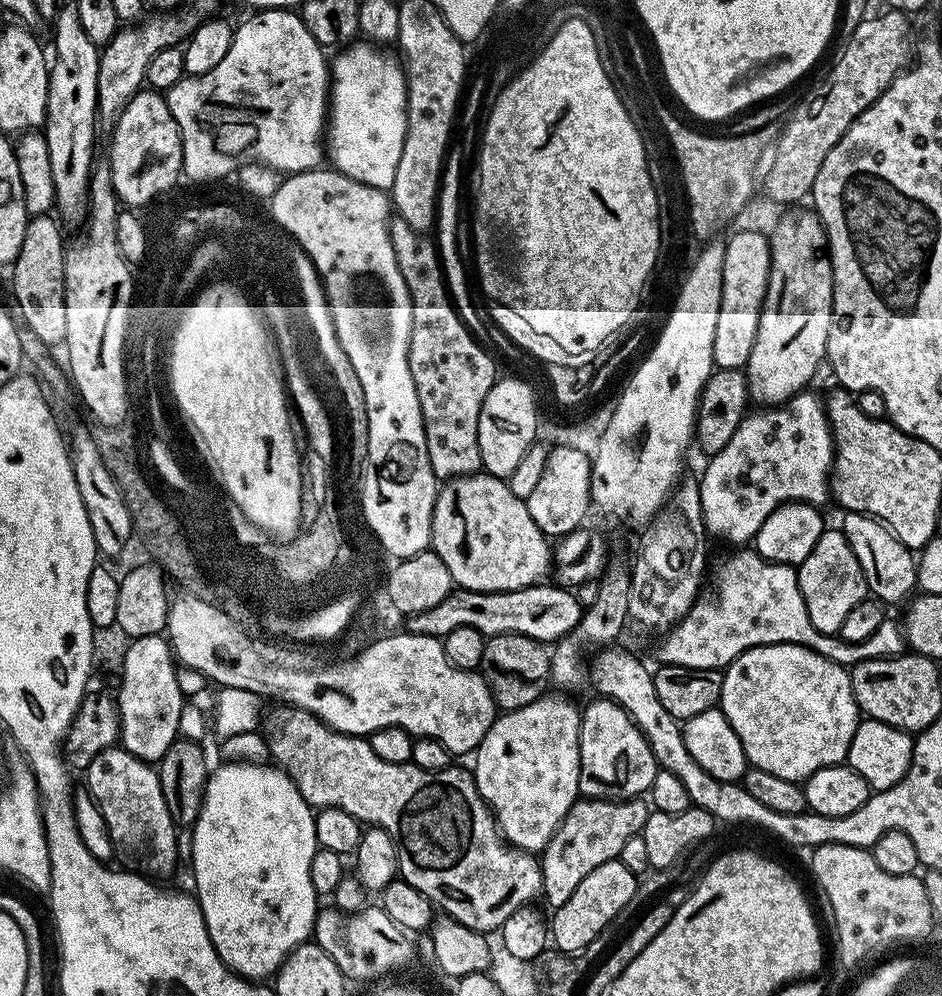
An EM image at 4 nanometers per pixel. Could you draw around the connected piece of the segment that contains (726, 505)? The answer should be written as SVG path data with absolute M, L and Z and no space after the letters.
M805 390L784 401L783 404L765 407L745 415L744 421L734 430L734 438L707 461L704 477L699 477L701 508L707 535L721 536L728 546L744 546L755 537L756 531L783 504L814 504L824 506L830 500L830 477L836 459L836 446L832 428L828 425L826 404Z

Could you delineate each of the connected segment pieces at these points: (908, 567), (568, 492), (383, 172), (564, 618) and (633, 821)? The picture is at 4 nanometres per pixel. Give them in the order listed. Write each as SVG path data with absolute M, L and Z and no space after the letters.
M845 511L843 515L842 531L844 537L846 542L850 542L850 550L854 550L854 558L858 558L858 566L862 566L862 574L868 583L869 593L888 606L898 603L899 600L905 599L904 601L907 601L917 587L918 560L913 549L907 548L891 532L887 524L881 524L873 516L867 516L864 512L850 511Z
M563 442L557 444L557 448L554 446L548 448L548 457L542 466L542 478L538 478L538 482L534 482L534 491L527 498L530 518L534 518L538 530L542 530L549 538L563 538L576 531L587 521L584 519L588 516L588 508L593 507L591 455L574 450L573 446Z
M353 42L330 60L326 156L331 167L366 186L391 190L408 125L408 78L401 61L371 42Z
M556 582L548 583L531 584L509 592L475 592L469 588L457 587L446 598L442 598L438 606L411 613L407 617L406 628L419 636L443 638L450 634L450 630L458 630L458 626L470 626L486 638L509 632L541 642L555 642L561 640L570 630L574 630L574 626L578 626L582 606L575 591Z
M640 798L635 800L577 799L576 803L572 805L572 809L566 814L566 818L562 818L562 822L556 827L552 841L544 847L543 853L539 857L543 880L542 896L543 899L548 899L549 909L555 910L558 906L562 906L562 902L566 902L566 898L570 898L570 894L574 894L578 882L582 882L582 878L586 878L586 874L590 874L590 870L602 866L602 862L617 859L622 846L626 846L627 840L643 833L649 811L649 805Z

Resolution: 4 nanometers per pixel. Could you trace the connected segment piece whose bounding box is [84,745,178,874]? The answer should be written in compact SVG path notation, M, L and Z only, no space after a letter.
M112 745L94 756L93 762L84 770L84 776L86 787L106 819L113 845L119 849L140 850L148 844L151 852L146 856L149 869L146 870L156 874L168 873L178 858L178 826L166 807L159 771L124 748Z

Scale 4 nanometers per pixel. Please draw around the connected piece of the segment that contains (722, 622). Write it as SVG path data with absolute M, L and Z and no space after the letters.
M732 550L728 557L716 568L716 585L712 592L706 591L681 620L667 632L663 633L660 644L661 665L673 664L687 668L715 668L723 670L733 664L743 652L763 644L801 644L804 648L814 650L830 662L845 666L855 666L867 660L881 660L887 656L898 656L905 651L904 629L892 618L886 618L870 638L863 642L848 644L839 635L820 632L810 622L806 614L806 602L802 602L802 590L798 586L797 569L790 564L779 564L762 558L755 550Z

